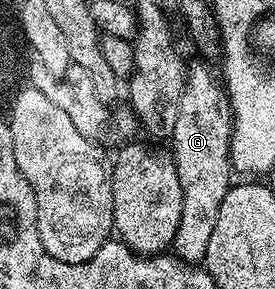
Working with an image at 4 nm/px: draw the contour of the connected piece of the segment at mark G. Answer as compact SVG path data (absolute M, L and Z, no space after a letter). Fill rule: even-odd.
M198 62L186 69L181 94L181 107L177 109L177 126L169 141L169 149L176 162L177 177L181 184L181 220L177 225L174 255L192 266L202 265L213 225L217 223L217 210L221 210L221 198L231 188L231 134L233 121L227 89L210 63Z

